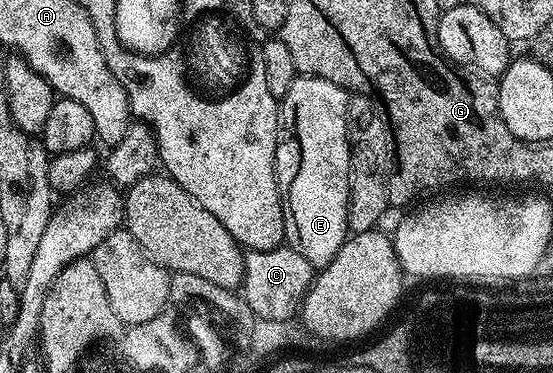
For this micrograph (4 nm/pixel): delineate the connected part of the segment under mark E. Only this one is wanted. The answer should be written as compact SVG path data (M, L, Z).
M297 74L294 82L290 82L290 90L279 97L278 107L280 110L280 136L276 139L276 183L280 186L280 201L284 207L284 238L287 247L298 250L306 262L310 262L313 269L319 270L338 254L338 250L348 239L350 233L348 230L348 176L352 173L352 148L348 145L348 98L350 92L342 86L336 86L326 78L317 76L305 76Z

